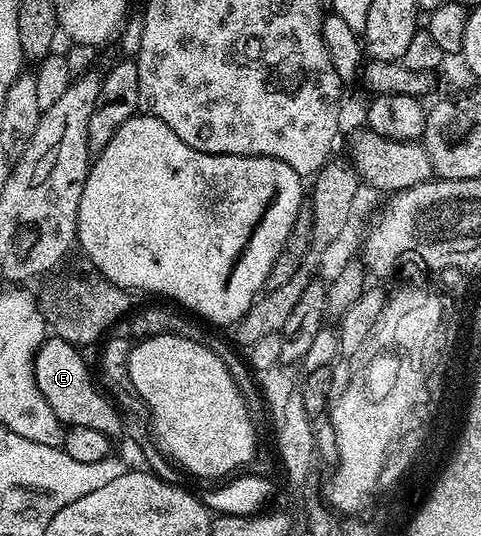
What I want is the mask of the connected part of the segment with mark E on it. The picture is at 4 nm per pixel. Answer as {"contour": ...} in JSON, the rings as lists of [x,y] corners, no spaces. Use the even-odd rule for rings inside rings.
{"contour":[[[52,335],[45,339],[36,352],[38,391],[46,395],[46,403],[50,403],[54,415],[65,426],[94,427],[94,431],[102,431],[109,439],[116,439],[120,433],[120,413],[115,409],[117,406],[102,392],[101,386],[92,382],[92,373],[80,353],[83,352],[77,346],[63,341],[61,337]]]}

